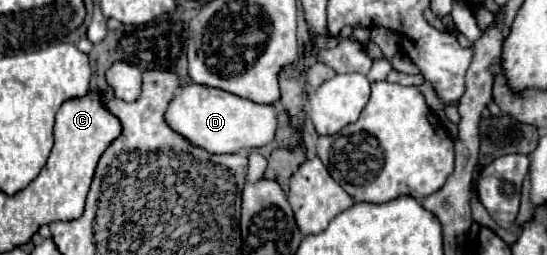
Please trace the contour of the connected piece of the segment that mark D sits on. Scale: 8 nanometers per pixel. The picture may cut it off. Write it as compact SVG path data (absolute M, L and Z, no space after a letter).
M196 83L178 89L164 119L178 135L184 135L184 139L208 153L240 153L256 149L268 145L276 131L276 111L272 105L258 105L238 95Z

